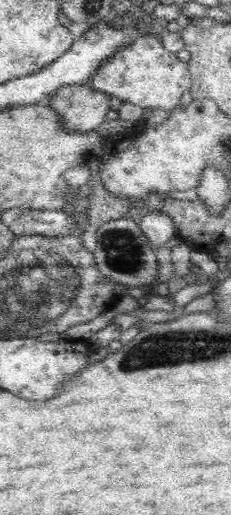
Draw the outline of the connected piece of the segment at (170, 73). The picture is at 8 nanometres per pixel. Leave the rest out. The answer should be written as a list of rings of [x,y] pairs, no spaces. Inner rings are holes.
[[[144,34],[137,41],[113,53],[91,77],[89,85],[124,102],[134,103],[143,109],[173,111],[181,97],[191,89],[191,72],[188,62],[179,60],[177,53],[167,51],[161,38]]]

